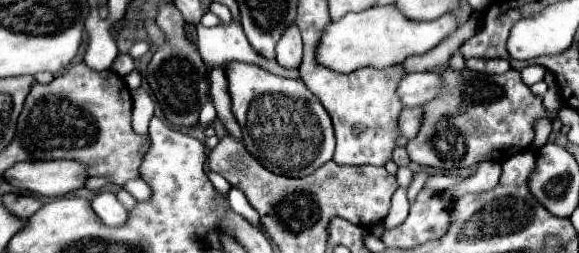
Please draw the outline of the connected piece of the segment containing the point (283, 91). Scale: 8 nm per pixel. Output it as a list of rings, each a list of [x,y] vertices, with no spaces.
[[[240,61],[228,63],[224,69],[228,79],[228,91],[232,97],[232,113],[242,127],[244,145],[268,171],[286,177],[306,177],[332,159],[336,141],[330,115],[324,109],[324,105],[316,99],[316,95],[312,95],[300,79],[278,77],[260,69],[258,65]]]

